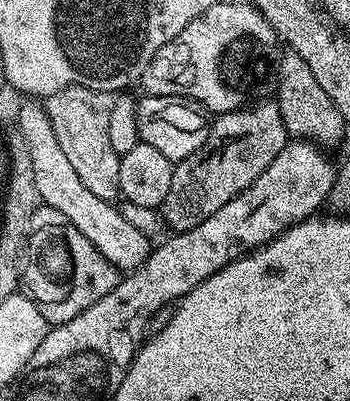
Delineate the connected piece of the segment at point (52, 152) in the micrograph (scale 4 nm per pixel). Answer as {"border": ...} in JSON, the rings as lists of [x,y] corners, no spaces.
{"border":[[[24,100],[20,107],[18,127],[20,133],[25,135],[27,146],[31,146],[38,155],[34,160],[34,172],[38,178],[40,202],[44,206],[48,205],[48,210],[65,215],[65,219],[69,219],[69,223],[73,223],[73,227],[77,227],[77,231],[81,231],[81,235],[85,235],[85,239],[89,239],[89,243],[93,243],[93,247],[97,247],[97,251],[105,255],[113,268],[120,271],[140,269],[151,254],[152,238],[133,227],[133,223],[125,219],[122,208],[93,195],[93,191],[89,191],[89,187],[85,187],[85,183],[77,179],[77,171],[73,171],[65,151],[61,151],[61,143],[57,143],[57,135],[53,131],[53,123],[49,123],[46,108],[38,100]]]}

